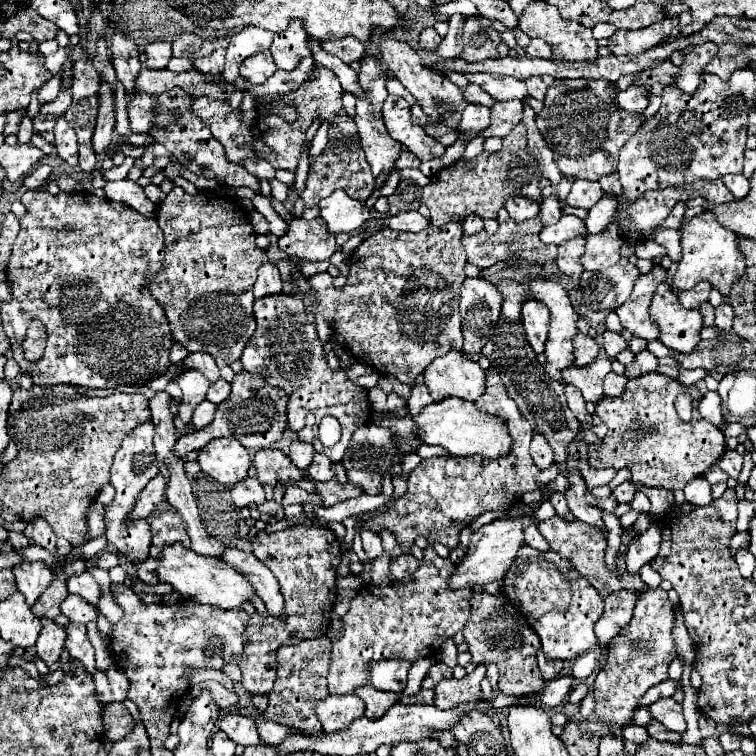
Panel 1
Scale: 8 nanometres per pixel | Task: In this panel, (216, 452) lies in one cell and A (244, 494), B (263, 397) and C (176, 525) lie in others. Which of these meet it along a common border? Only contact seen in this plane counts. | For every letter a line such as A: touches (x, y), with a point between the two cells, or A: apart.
A: touches (238, 482)
B: touches (226, 437)
C: apart

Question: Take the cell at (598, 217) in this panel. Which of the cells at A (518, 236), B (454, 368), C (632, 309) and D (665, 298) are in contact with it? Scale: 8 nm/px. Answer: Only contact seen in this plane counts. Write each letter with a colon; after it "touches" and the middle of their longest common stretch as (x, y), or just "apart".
A: apart
B: apart
C: apart
D: apart

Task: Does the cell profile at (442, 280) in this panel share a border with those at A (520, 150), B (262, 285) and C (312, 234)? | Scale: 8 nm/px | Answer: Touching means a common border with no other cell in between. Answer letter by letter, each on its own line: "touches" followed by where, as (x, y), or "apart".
A: touches (441, 226)
B: touches (280, 276)
C: touches (295, 256)

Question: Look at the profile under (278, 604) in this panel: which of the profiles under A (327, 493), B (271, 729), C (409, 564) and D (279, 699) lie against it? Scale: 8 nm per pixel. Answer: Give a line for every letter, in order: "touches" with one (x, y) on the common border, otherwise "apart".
A: apart
B: apart
C: apart
D: apart

